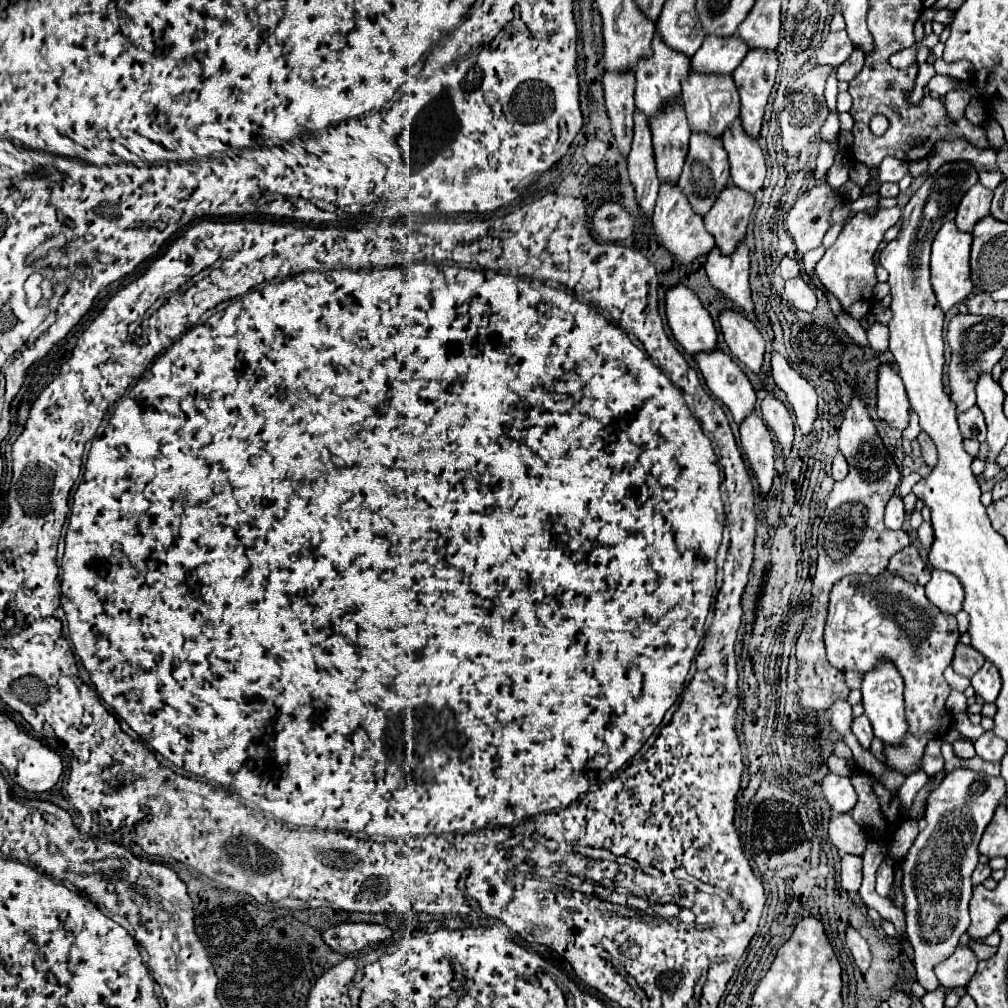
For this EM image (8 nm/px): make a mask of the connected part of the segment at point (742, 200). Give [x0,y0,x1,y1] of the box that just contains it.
[705,183,753,255]

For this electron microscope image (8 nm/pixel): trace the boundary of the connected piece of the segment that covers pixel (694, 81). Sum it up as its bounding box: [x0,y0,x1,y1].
[683,71,739,137]

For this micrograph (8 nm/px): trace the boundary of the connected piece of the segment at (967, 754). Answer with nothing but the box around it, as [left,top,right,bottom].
[952,741,975,759]

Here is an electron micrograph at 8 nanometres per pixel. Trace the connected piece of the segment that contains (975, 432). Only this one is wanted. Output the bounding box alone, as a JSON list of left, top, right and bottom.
[959,405,986,443]

